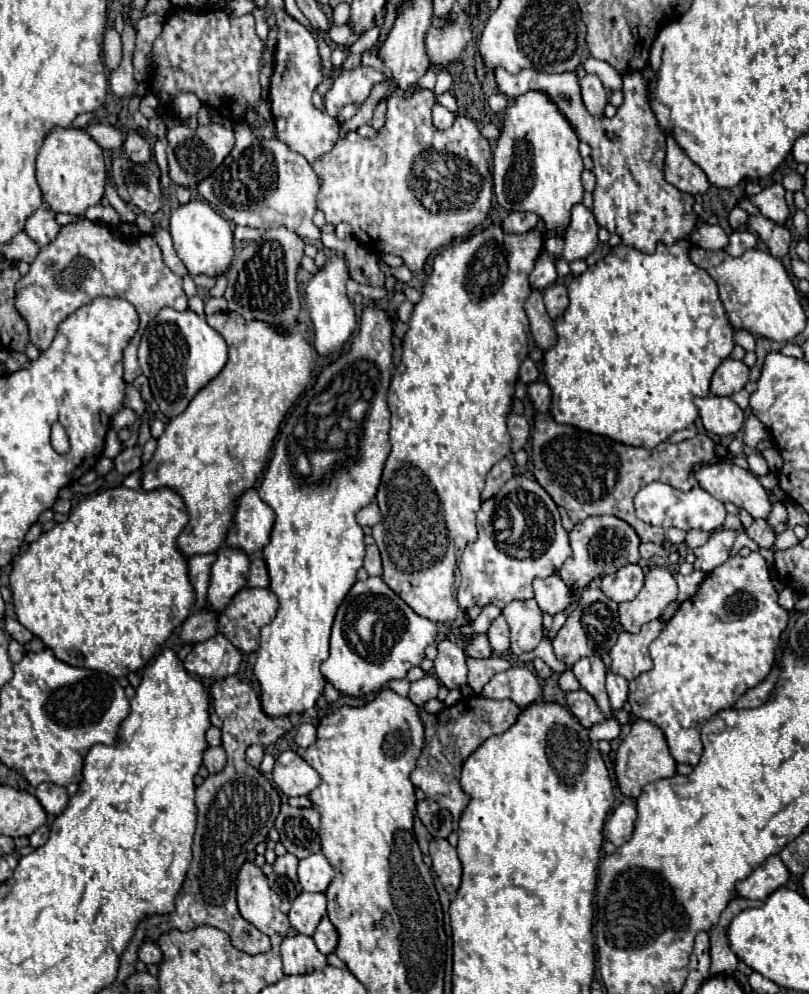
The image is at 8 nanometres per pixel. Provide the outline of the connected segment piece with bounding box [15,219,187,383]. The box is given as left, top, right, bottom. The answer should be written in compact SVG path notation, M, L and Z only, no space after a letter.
M87 219L63 225L57 233L57 239L39 249L39 255L31 263L29 273L21 277L21 281L17 281L15 307L27 321L31 341L41 351L45 351L53 341L57 325L65 317L75 313L81 305L87 305L101 295L123 297L133 303L139 313L139 331L123 349L125 381L131 383L135 377L141 375L141 367L137 363L137 345L147 323L163 307L173 307L177 311L187 309L183 279L163 263L161 251L151 237L143 235L131 241L117 235L107 225Z

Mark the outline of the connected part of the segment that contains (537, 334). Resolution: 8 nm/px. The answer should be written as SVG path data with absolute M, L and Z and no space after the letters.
M535 289L529 295L529 299L525 303L525 311L527 311L527 317L529 317L531 335L537 343L537 347L543 349L543 351L551 349L557 343L557 333L555 333L555 327L553 327L553 319L545 311L543 293L539 289Z

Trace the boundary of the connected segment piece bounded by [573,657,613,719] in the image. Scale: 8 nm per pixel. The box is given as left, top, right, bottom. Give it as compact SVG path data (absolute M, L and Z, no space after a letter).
M583 657L573 665L573 673L579 679L581 687L593 695L593 699L601 707L603 715L609 719L609 717L613 717L613 713L611 713L607 691L605 691L605 671L607 669L605 669L605 663L601 661L601 657Z

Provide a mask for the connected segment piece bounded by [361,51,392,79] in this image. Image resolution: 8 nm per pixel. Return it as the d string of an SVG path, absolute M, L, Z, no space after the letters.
M371 51L365 52L362 56L361 63L365 66L373 67L374 69L381 71L387 79L392 79L391 73L389 73L389 70L386 69L376 53Z

